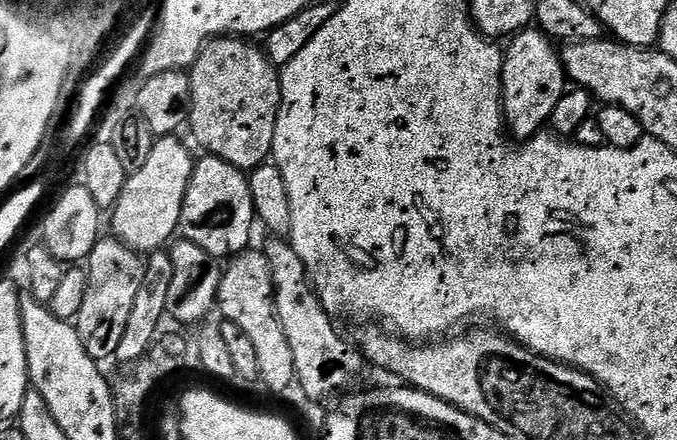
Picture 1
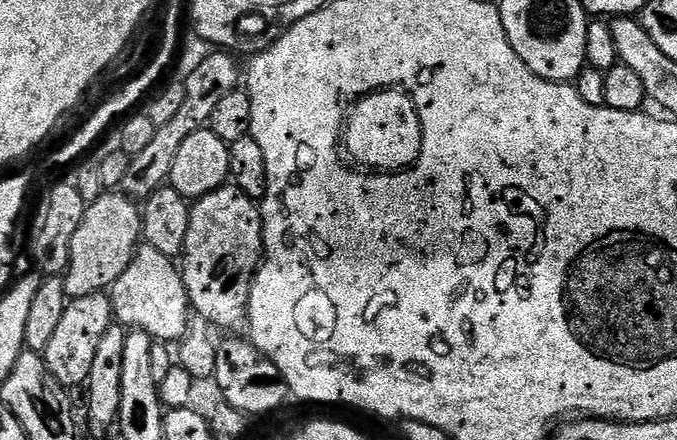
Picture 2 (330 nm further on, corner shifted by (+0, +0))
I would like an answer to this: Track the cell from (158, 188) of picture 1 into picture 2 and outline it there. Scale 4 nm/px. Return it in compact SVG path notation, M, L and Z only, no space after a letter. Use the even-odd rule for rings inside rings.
M103 194L96 201L89 203L86 214L82 218L82 226L78 226L78 234L74 234L74 242L70 242L70 262L67 272L63 273L68 297L89 296L95 292L111 289L118 274L122 274L122 270L126 270L126 266L130 266L141 240L142 212L137 201L123 194Z

